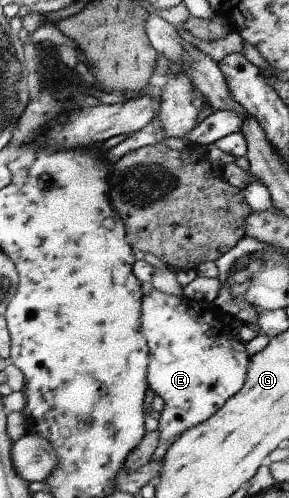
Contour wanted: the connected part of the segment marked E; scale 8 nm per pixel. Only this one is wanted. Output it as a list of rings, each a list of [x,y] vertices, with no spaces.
[[[154,288],[142,294],[138,331],[148,347],[146,383],[163,401],[157,420],[158,445],[150,461],[162,459],[178,435],[214,415],[242,387],[249,357],[243,344],[230,335],[229,321],[213,303],[166,295]]]

